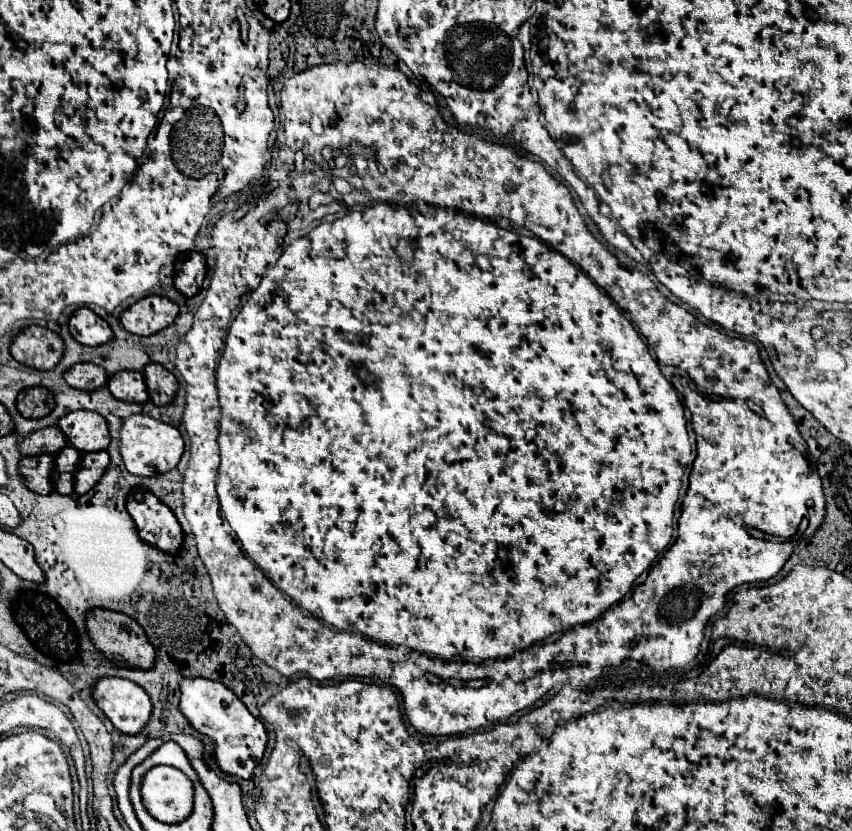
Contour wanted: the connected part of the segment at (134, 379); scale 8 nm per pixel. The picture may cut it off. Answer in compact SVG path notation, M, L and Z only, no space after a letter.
M116 372L108 380L108 388L118 400L138 404L148 402L148 388L144 384L142 372Z

